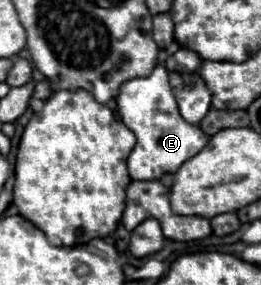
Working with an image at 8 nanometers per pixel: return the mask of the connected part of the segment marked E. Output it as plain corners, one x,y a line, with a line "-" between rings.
155,66
147,78
127,80
119,90
119,118
137,138
137,144
127,158
131,180
157,180
167,172
177,172
187,158
193,158
209,142
209,136
199,126
189,124
179,114
167,76
169,74
163,66

